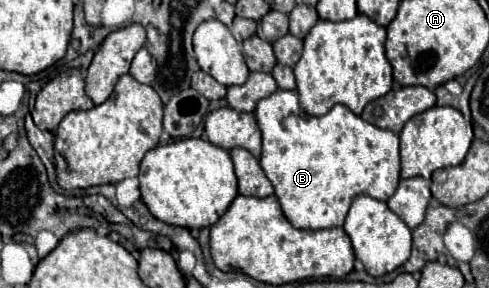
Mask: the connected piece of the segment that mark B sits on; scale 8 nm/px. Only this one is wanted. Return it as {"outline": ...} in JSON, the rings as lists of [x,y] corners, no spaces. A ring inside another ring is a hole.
{"outline":[[[276,90],[274,94],[258,102],[254,116],[262,130],[260,166],[272,182],[280,206],[294,228],[322,230],[342,226],[350,202],[358,194],[370,194],[372,198],[384,202],[396,192],[396,186],[400,182],[398,136],[390,130],[382,130],[378,126],[372,126],[370,122],[364,122],[346,106],[334,106],[324,116],[308,116],[298,104],[296,90]]]}

